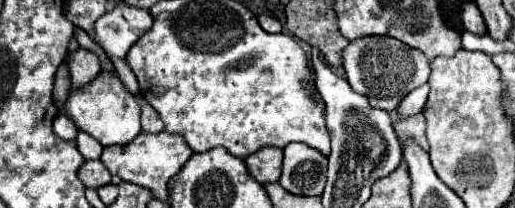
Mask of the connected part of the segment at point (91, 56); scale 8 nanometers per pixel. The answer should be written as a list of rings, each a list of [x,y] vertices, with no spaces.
[[[77,49],[75,53],[71,53],[67,65],[69,65],[73,89],[89,83],[101,71],[99,57],[93,51],[89,51],[89,49]]]

